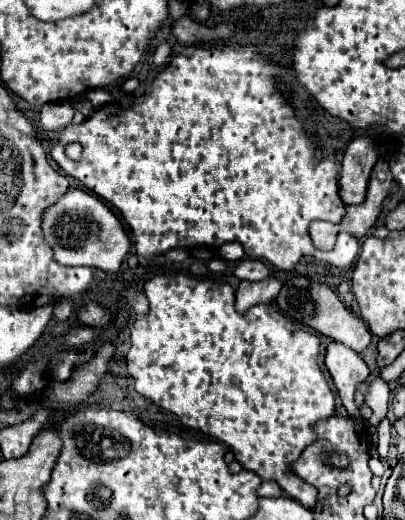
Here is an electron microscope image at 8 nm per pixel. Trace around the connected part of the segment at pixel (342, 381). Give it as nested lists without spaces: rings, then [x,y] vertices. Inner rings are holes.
[[[330,343],[326,349],[326,367],[334,379],[334,385],[338,389],[338,395],[340,395],[346,411],[367,427],[367,420],[362,418],[354,402],[356,387],[362,381],[366,381],[370,375],[370,369],[364,363],[364,359],[356,351],[352,351],[340,343]]]

